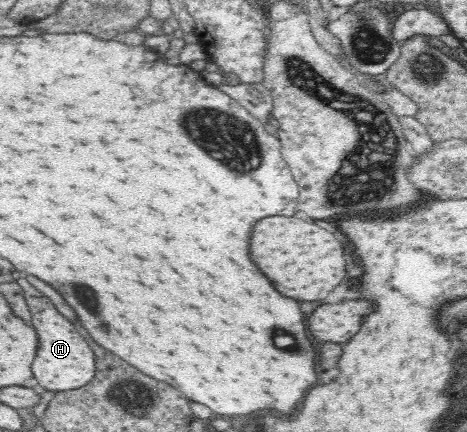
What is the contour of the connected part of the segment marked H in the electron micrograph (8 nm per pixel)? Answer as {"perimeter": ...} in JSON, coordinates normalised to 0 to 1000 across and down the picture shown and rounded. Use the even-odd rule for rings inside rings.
{"perimeter":[[[51,641],[43,644],[39,653],[51,667],[60,708],[69,718],[69,750],[73,750],[73,764],[81,769],[81,787],[86,787],[77,833],[69,843],[69,861],[73,861],[73,875],[81,880],[81,889],[90,898],[116,907],[154,903],[154,898],[171,898],[188,889],[201,875],[206,840],[201,817],[188,803],[184,787],[167,771],[154,745],[146,745],[139,731],[124,727],[124,718],[116,713],[116,704],[103,688],[69,657],[60,657]]]}

